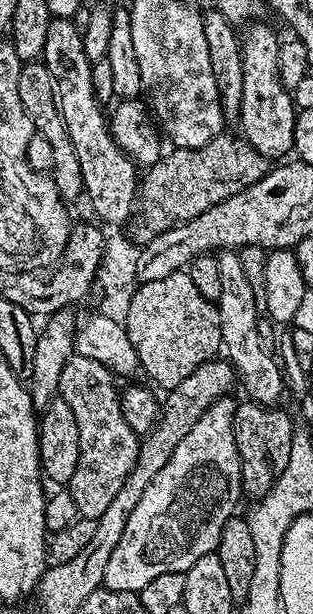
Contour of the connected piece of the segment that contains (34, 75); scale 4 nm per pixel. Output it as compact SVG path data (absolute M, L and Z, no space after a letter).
M41 60L25 62L18 76L18 94L20 103L24 103L24 111L32 119L35 134L48 139L48 143L52 143L54 182L63 201L73 203L78 196L81 198L84 193L80 175L80 159L76 159L76 147L72 147L72 139L68 139L68 131L64 127L64 119L60 115L58 88L56 79L52 79L52 71L48 71L48 67L43 65Z

